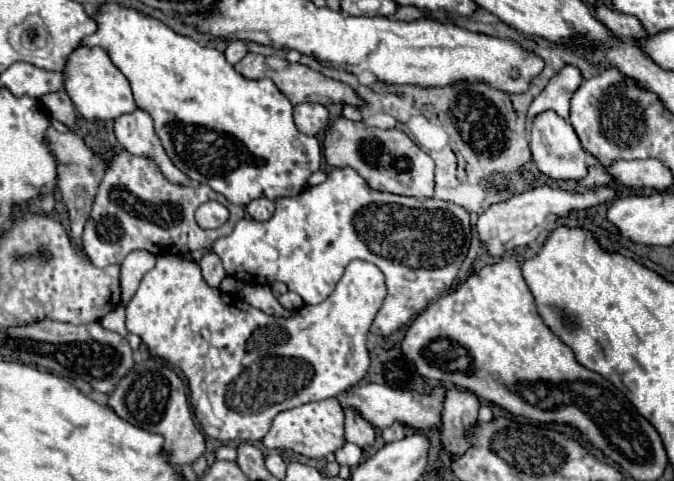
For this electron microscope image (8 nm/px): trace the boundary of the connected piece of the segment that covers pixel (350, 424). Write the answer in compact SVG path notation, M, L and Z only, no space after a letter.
M345 409L345 437L349 443L367 449L375 443L375 429L353 409Z

